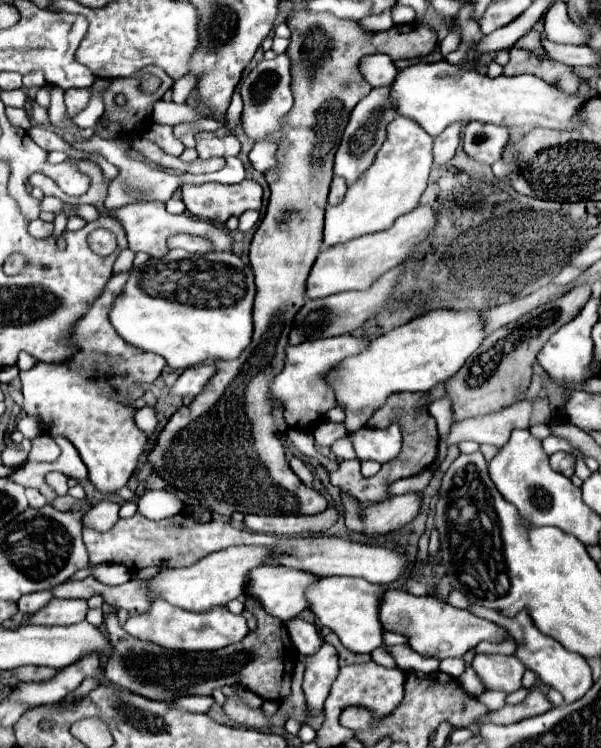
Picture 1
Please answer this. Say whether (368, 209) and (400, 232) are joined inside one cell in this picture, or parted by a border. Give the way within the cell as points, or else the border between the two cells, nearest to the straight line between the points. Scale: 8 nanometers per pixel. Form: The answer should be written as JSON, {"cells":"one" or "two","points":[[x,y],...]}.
{"cells":"two","points":[[330,248],[338,244],[348,243],[366,234],[382,232],[382,230],[391,228],[400,216],[408,214],[408,212],[411,212],[419,205]]}

